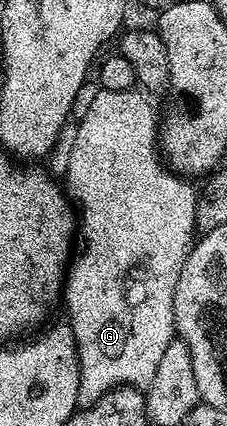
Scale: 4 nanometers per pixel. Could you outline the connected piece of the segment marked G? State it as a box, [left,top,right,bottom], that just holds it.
[62,90,198,407]

